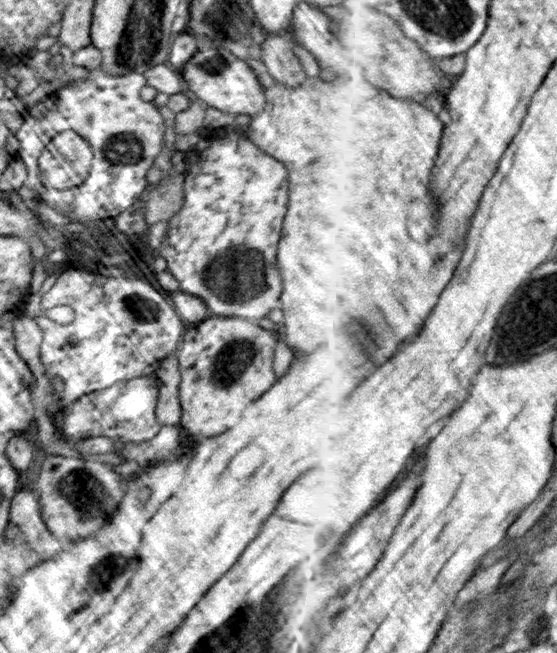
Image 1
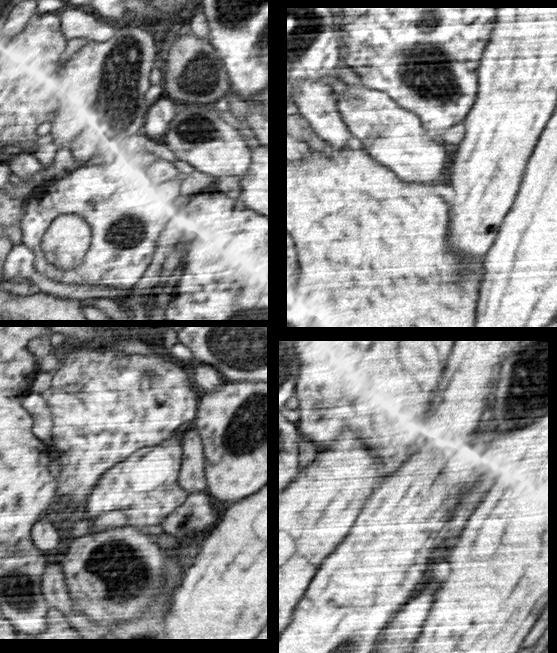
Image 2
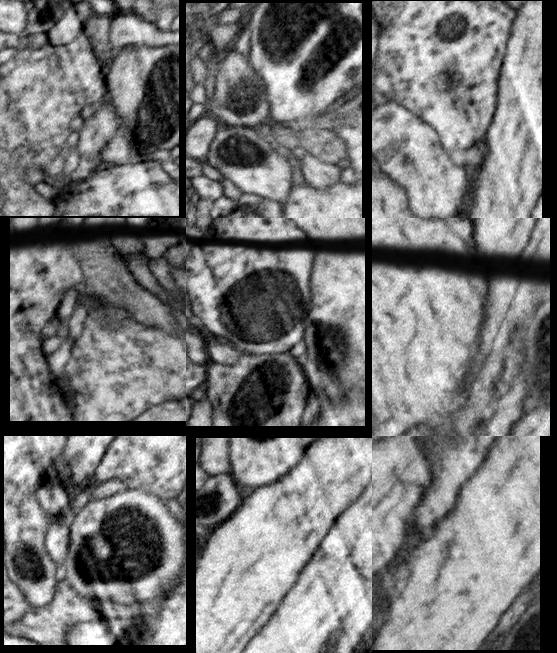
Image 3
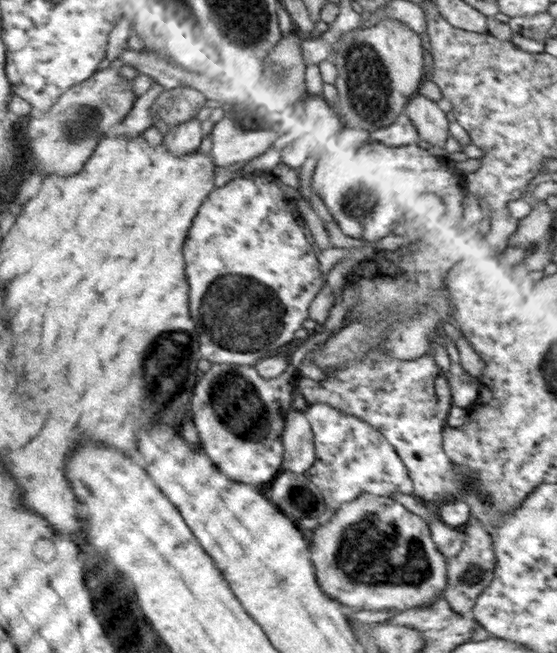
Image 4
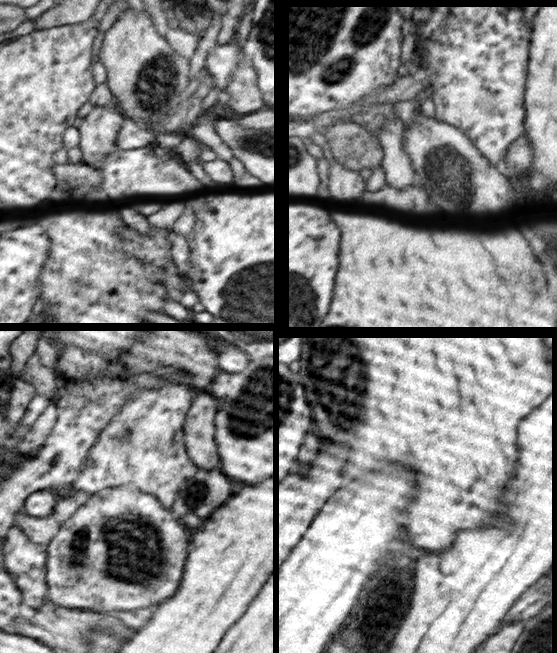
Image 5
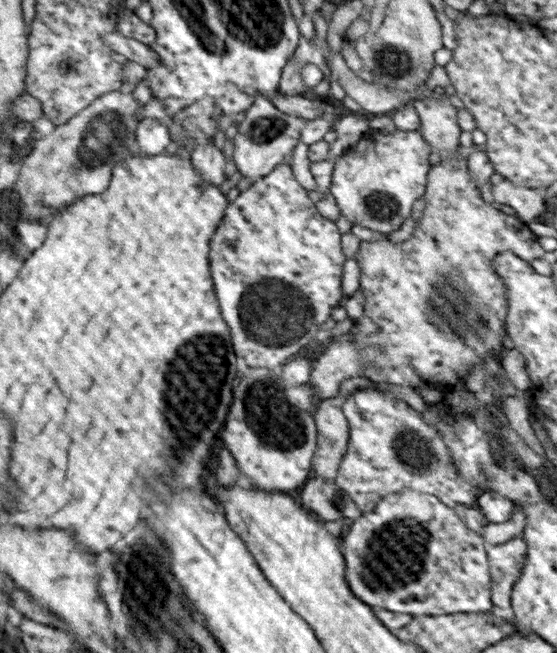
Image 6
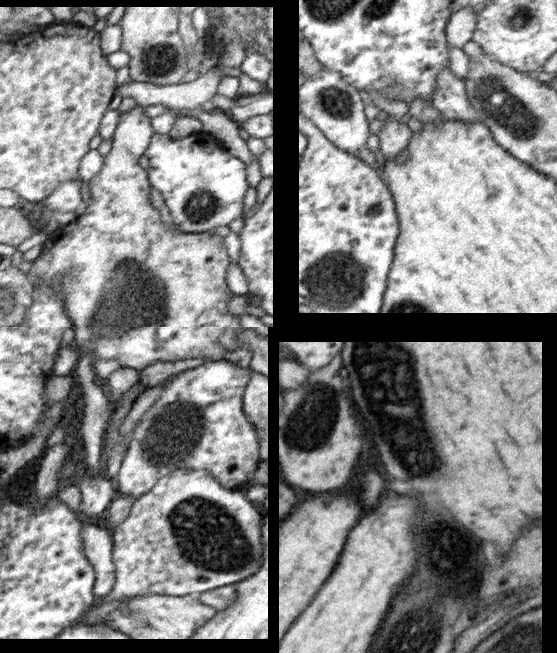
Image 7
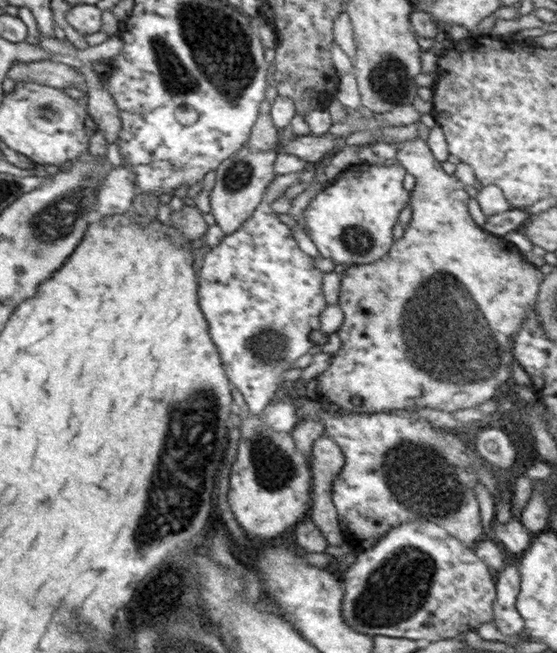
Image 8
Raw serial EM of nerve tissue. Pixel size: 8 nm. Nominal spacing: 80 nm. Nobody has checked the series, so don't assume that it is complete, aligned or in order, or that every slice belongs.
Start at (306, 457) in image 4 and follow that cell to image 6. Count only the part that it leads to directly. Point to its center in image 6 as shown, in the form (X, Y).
(332, 429)

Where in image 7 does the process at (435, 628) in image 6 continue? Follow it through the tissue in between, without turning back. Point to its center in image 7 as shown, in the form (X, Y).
(162, 625)

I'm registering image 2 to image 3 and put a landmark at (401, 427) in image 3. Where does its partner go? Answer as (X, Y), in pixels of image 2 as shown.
(399, 467)

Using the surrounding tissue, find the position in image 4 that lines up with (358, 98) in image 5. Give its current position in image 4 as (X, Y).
(170, 64)

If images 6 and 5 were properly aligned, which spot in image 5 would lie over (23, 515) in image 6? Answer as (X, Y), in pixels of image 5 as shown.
(513, 523)

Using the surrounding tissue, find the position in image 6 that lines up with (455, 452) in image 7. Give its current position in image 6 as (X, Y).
(131, 467)

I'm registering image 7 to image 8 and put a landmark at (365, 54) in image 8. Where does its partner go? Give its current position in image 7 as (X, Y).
(172, 26)

